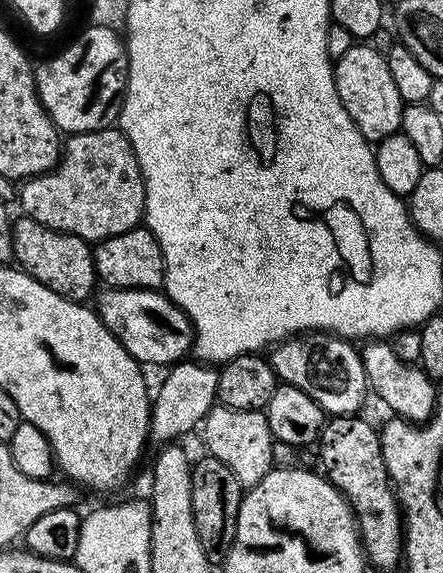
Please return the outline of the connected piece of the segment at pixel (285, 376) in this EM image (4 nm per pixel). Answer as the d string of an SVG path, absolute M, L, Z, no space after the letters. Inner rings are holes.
M311 332L310 335L292 336L272 347L269 352L271 368L276 377L284 384L297 386L297 390L305 390L313 402L323 407L324 413L331 416L349 416L360 411L363 399L369 396L367 371L363 369L363 357L358 347L350 341L325 332Z

